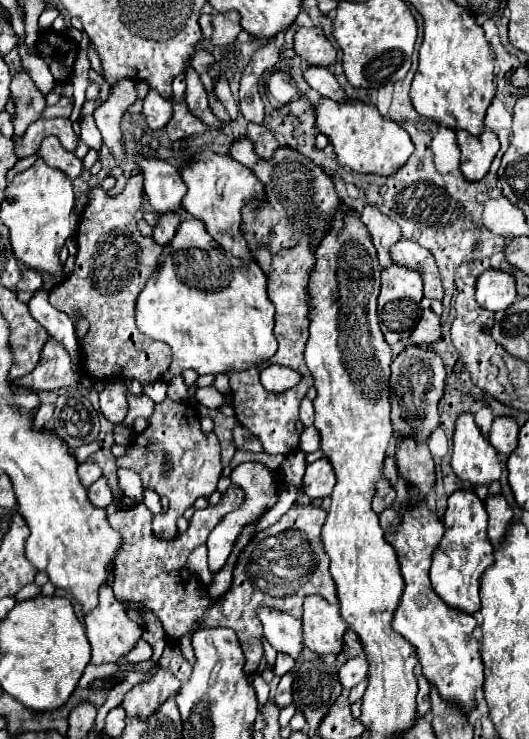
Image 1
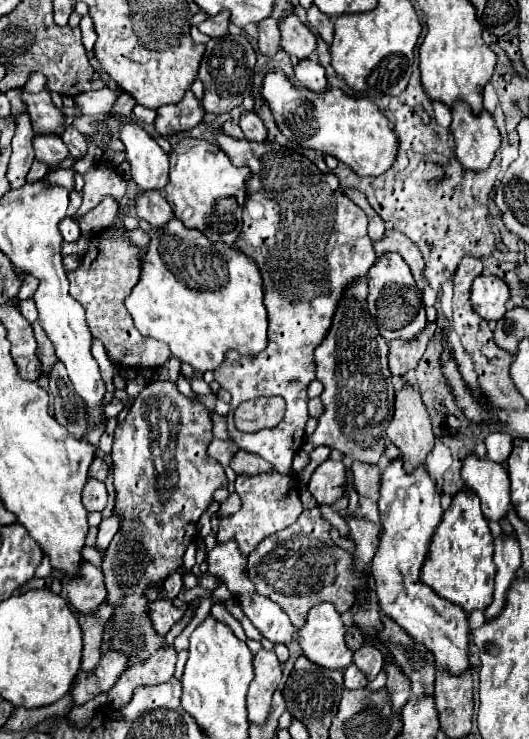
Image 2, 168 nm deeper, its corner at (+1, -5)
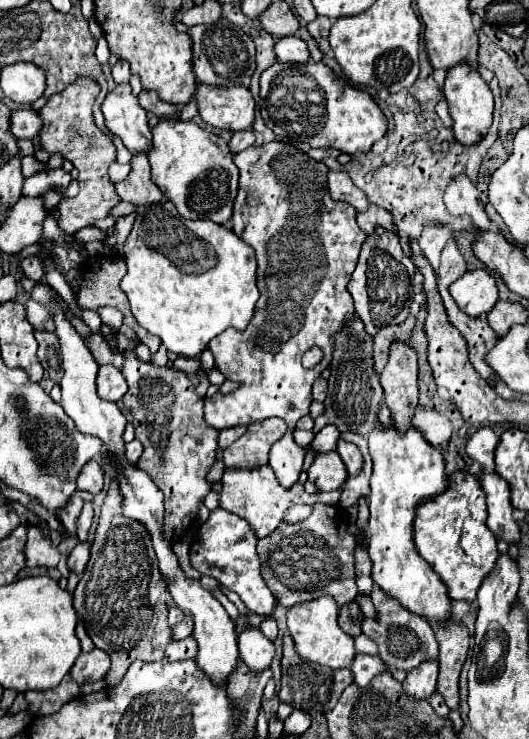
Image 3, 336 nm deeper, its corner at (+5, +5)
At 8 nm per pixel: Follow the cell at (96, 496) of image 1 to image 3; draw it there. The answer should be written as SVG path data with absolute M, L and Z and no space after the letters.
M91 460L91 462L87 462L87 466L83 466L83 470L79 474L77 490L99 494L103 490L103 478L105 478L105 474L103 474L101 466L95 460Z

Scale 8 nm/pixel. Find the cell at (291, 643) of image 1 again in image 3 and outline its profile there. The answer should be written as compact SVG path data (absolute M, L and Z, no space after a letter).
M215 508L209 516L209 520L201 526L199 536L191 544L191 566L199 570L201 574L207 574L215 580L219 580L229 590L237 592L243 604L263 616L269 618L275 610L275 598L267 584L263 582L263 576L259 572L259 556L257 556L257 538L255 532L247 526L247 522L223 508Z

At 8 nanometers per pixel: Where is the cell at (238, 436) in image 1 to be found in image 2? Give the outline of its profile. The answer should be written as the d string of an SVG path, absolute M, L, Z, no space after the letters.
M213 410L209 416L211 416L211 422L213 422L213 434L215 434L217 438L227 440L229 434L227 434L227 422L225 422L225 418L219 416L215 410Z

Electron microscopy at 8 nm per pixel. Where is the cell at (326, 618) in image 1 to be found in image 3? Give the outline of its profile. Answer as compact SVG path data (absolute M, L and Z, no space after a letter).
M321 596L317 600L301 602L299 606L289 608L287 626L289 626L291 638L295 640L295 650L299 652L301 658L307 658L311 662L319 662L331 668L351 666L355 656L353 638L339 628L337 616L339 616L339 606L335 606L335 600L331 596Z

